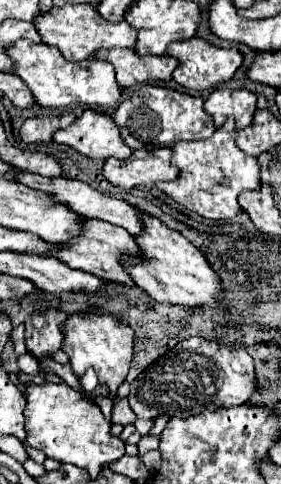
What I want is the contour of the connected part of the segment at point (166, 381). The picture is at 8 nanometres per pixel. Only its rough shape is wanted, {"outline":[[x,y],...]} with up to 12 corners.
{"outline":[[187,338],[131,382],[137,418],[241,406],[253,358]]}

